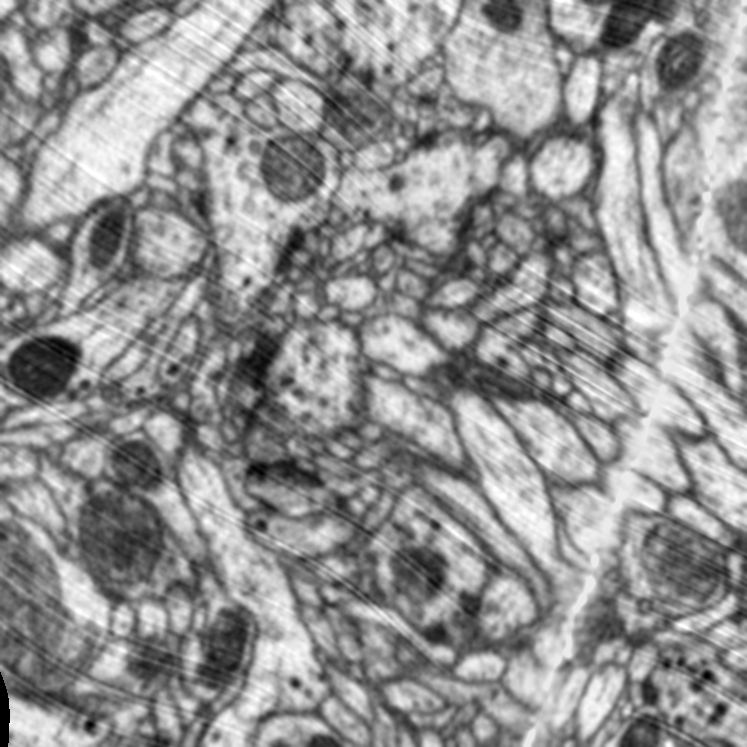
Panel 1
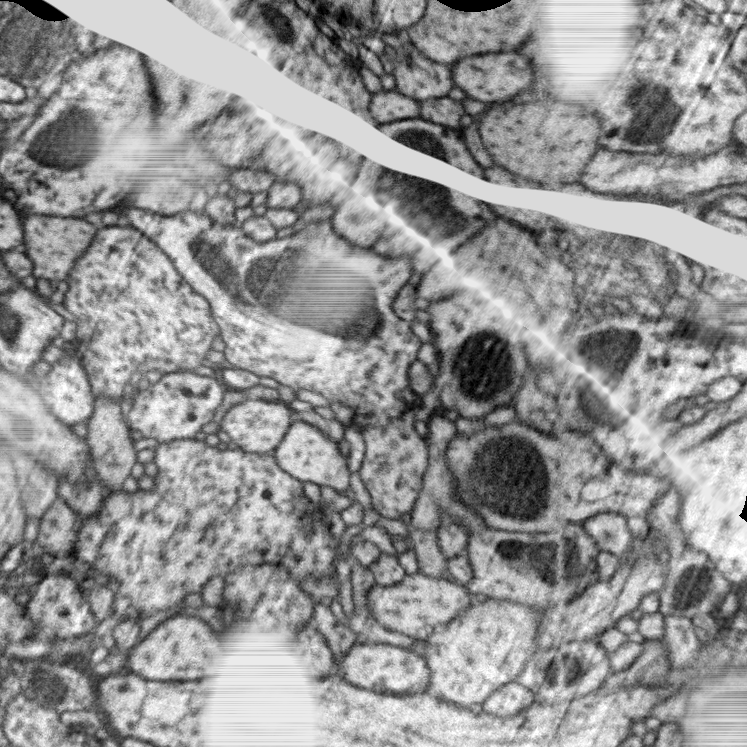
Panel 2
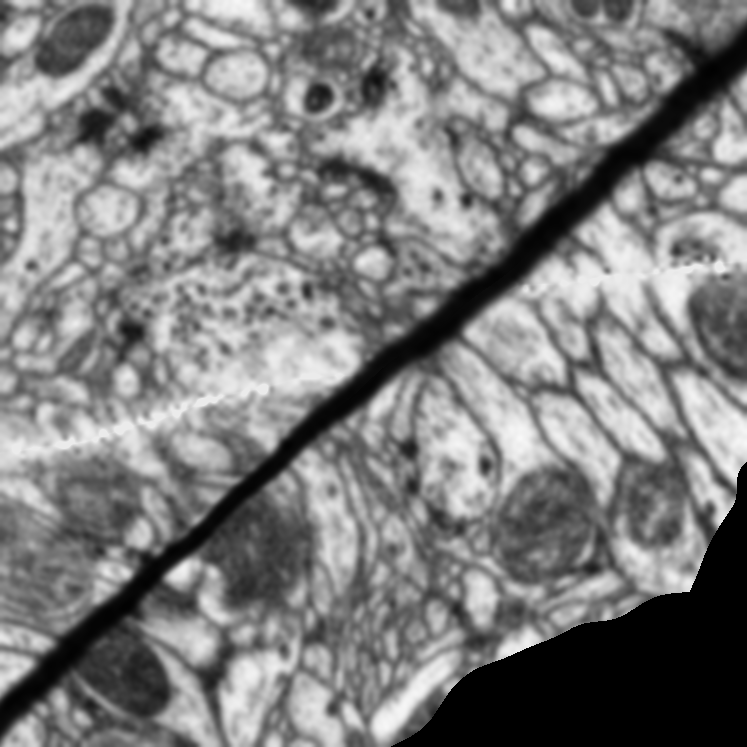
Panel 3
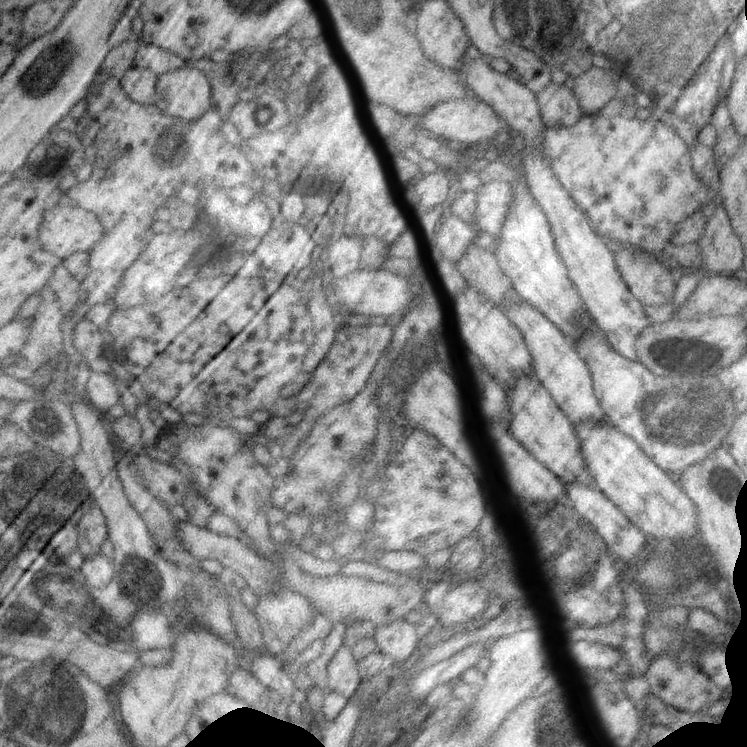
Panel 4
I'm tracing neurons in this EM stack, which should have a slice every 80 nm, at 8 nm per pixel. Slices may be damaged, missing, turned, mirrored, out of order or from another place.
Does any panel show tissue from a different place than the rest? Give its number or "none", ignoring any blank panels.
2

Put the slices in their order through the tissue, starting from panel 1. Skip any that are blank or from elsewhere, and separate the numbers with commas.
1, 4, 3

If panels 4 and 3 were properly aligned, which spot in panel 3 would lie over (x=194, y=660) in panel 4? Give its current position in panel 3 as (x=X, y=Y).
(x=272, y=628)

